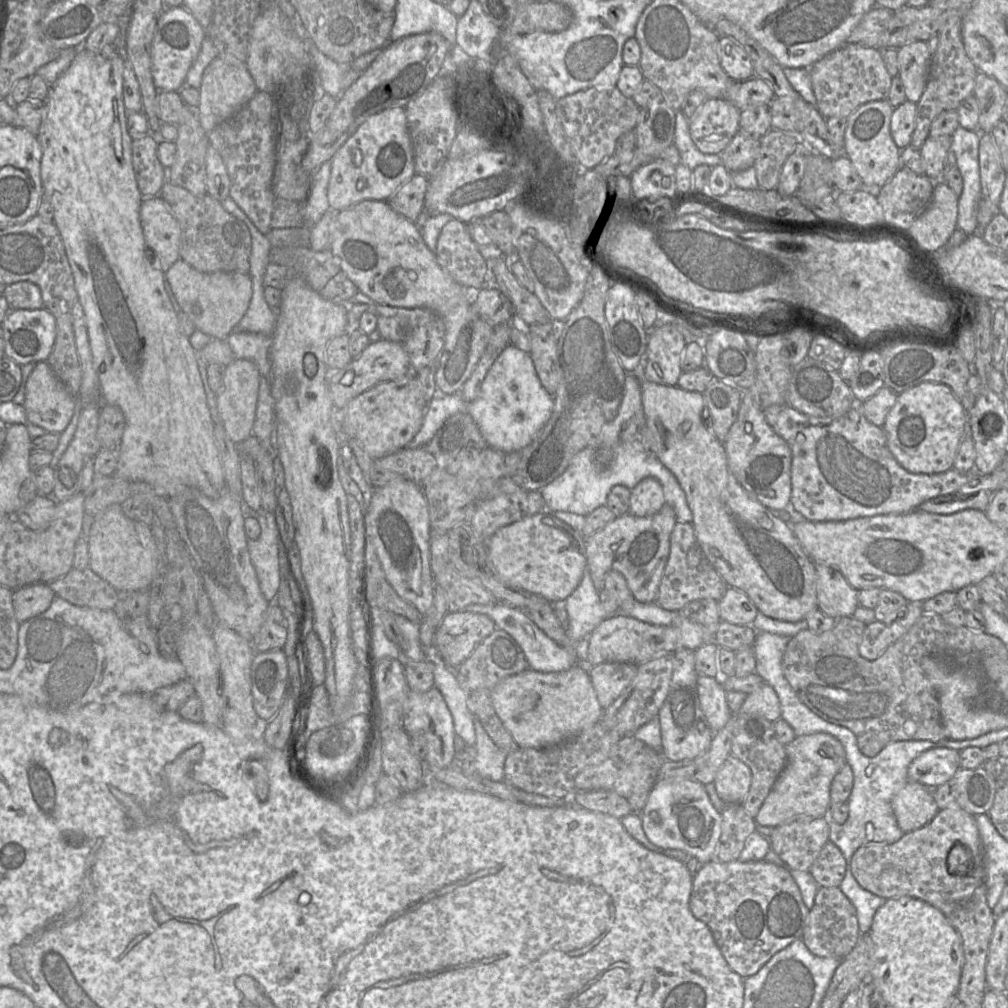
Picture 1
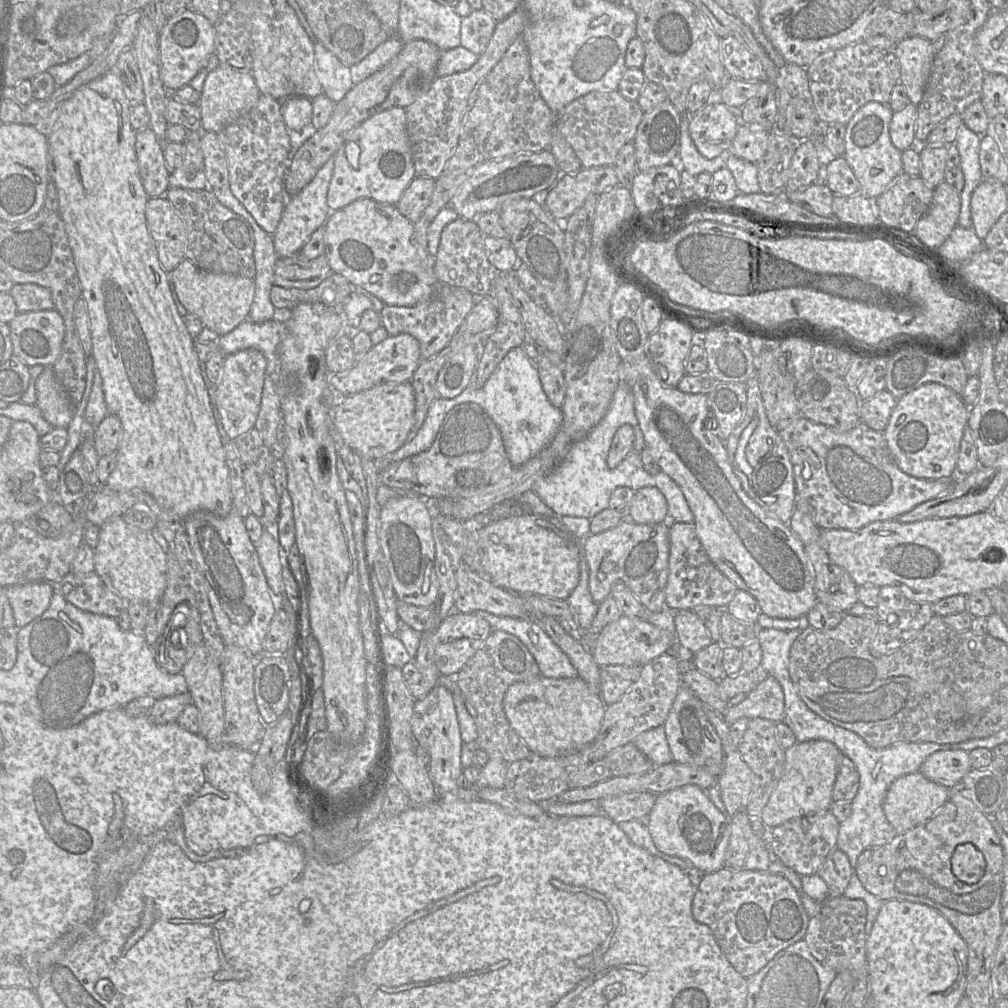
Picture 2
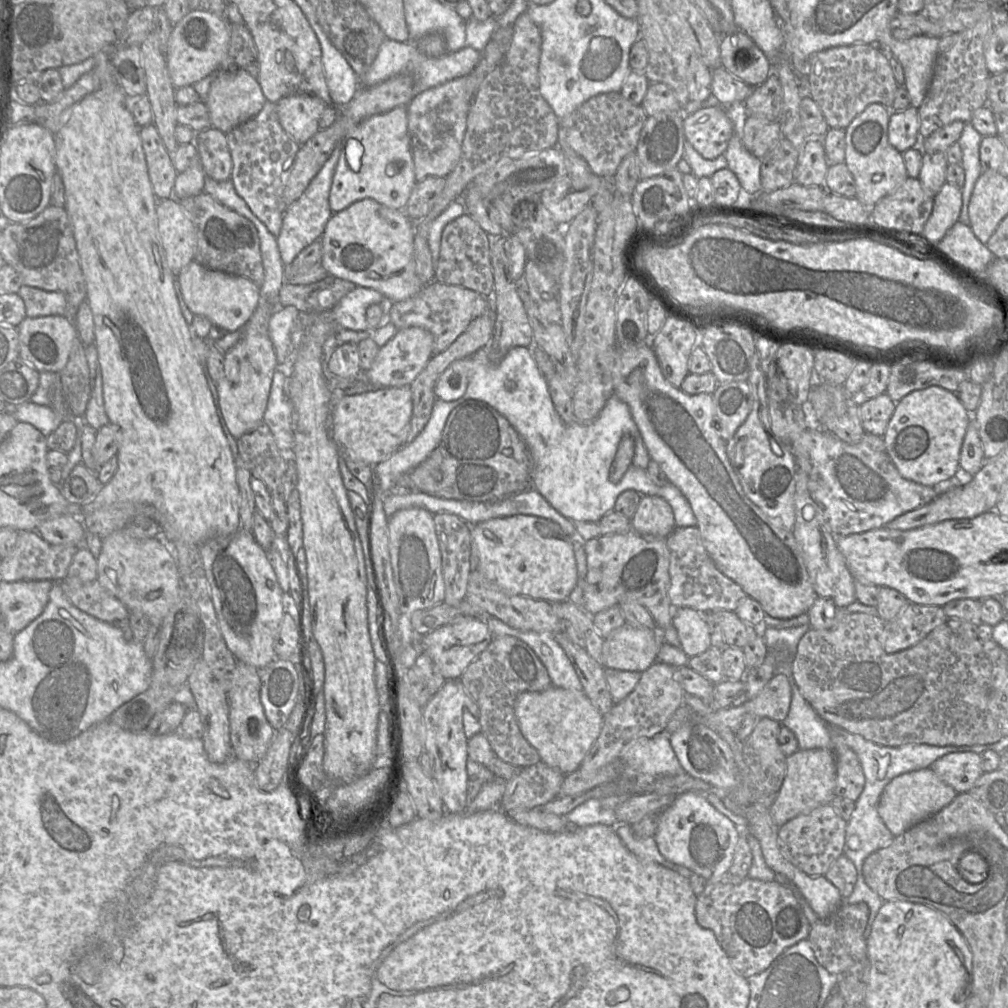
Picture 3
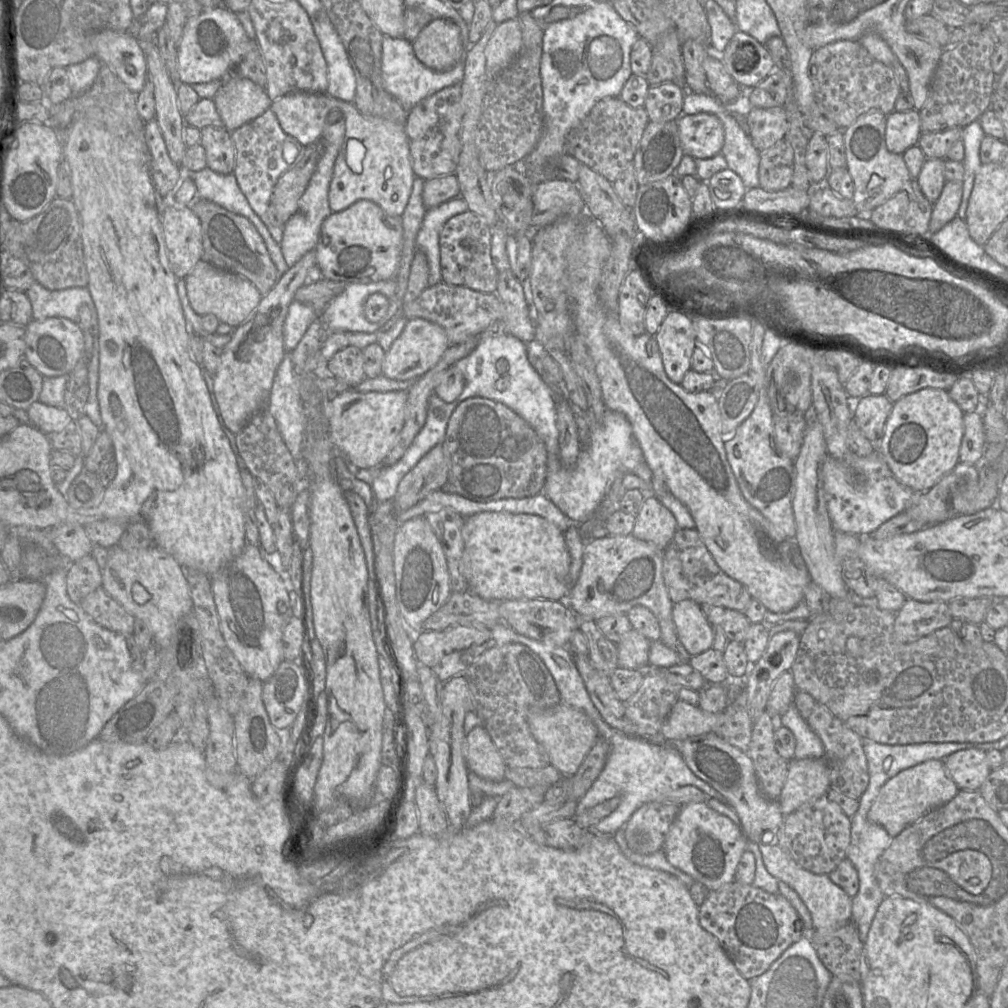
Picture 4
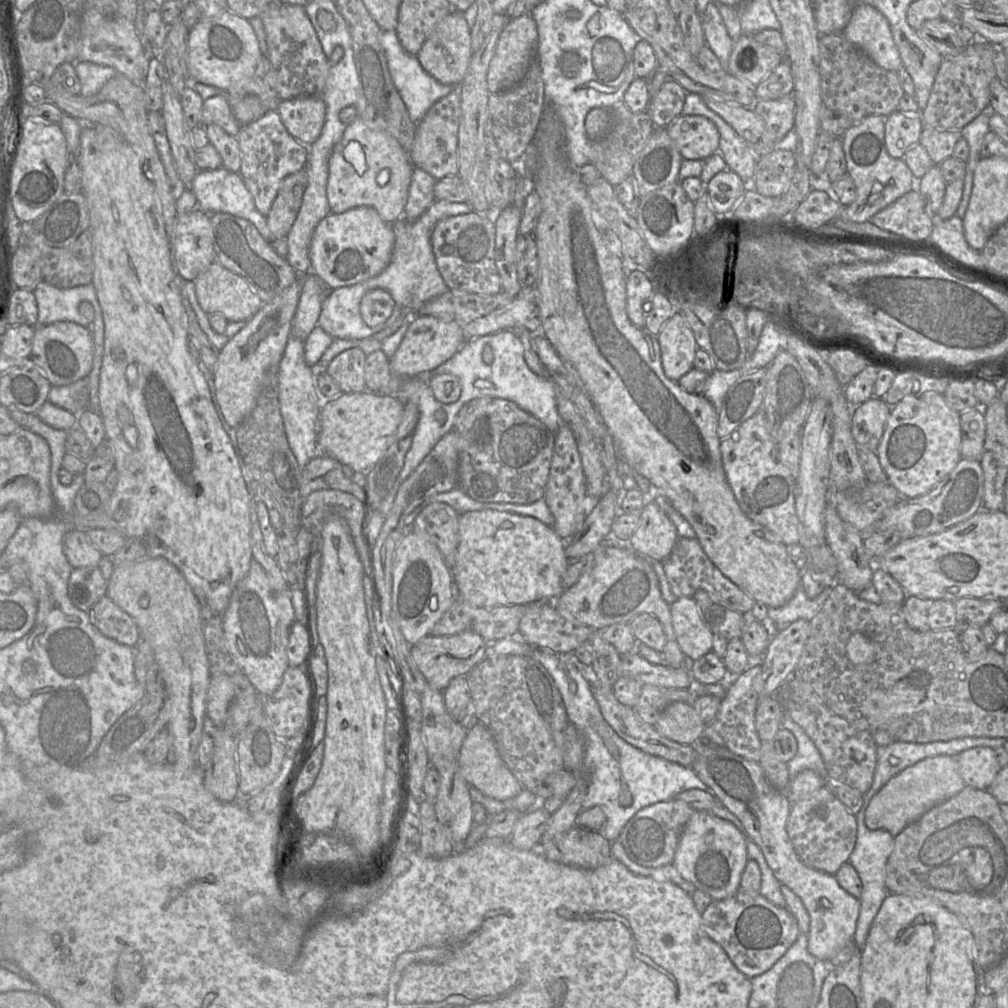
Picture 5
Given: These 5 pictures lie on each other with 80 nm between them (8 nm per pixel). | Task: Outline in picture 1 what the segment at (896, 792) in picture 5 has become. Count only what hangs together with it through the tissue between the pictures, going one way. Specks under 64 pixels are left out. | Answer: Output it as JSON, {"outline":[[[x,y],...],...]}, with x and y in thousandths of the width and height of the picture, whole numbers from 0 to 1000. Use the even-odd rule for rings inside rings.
{"outline":[[[901,775],[885,794],[892,821],[899,827],[921,817],[932,806],[925,784]]]}

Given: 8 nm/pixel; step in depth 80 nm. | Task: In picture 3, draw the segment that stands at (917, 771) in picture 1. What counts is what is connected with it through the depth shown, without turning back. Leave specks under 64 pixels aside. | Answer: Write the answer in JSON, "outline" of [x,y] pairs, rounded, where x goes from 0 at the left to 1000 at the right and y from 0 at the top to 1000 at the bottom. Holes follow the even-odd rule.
{"outline":[[[945,746],[930,753],[923,762],[950,788],[960,786],[976,767],[973,749],[967,746]]]}

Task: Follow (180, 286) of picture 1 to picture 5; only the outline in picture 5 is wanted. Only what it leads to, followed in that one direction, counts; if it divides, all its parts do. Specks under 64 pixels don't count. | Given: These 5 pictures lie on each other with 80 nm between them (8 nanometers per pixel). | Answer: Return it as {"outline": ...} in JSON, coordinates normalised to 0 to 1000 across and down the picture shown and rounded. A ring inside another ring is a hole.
{"outline":[[[214,260],[199,271],[192,281],[194,295],[200,308],[207,313],[219,312],[228,319],[246,318],[261,302],[258,295],[240,274]]]}

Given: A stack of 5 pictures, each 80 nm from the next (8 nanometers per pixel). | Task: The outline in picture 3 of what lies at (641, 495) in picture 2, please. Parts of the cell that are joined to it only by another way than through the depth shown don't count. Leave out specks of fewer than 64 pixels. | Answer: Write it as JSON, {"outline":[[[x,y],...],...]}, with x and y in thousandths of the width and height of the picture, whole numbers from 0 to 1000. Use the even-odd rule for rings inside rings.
{"outline":[[[638,491],[626,514],[626,524],[638,532],[662,534],[670,525],[666,502],[654,492]]]}

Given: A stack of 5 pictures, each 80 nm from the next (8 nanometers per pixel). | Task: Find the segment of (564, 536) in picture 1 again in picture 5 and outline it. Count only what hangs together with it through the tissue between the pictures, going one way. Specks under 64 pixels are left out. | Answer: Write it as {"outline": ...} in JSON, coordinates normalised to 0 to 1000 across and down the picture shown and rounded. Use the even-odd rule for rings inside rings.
{"outline":[[[480,505],[455,511],[455,539],[447,563],[451,592],[474,602],[522,600],[532,596],[551,596],[561,586],[559,570],[565,559],[560,549],[561,537],[549,526],[527,512]]]}

